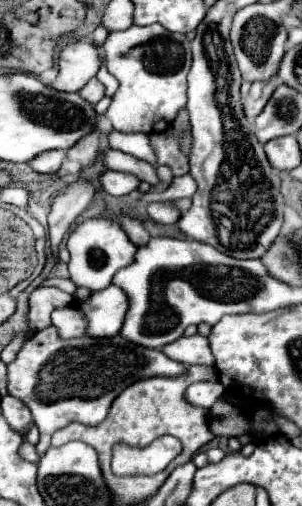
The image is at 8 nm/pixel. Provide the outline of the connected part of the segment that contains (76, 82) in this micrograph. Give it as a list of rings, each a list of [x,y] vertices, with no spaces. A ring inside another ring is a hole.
[[[89,39],[69,41],[59,53],[59,75],[53,83],[53,89],[75,93],[79,91],[91,77],[97,75],[103,65],[103,57],[99,47]]]

